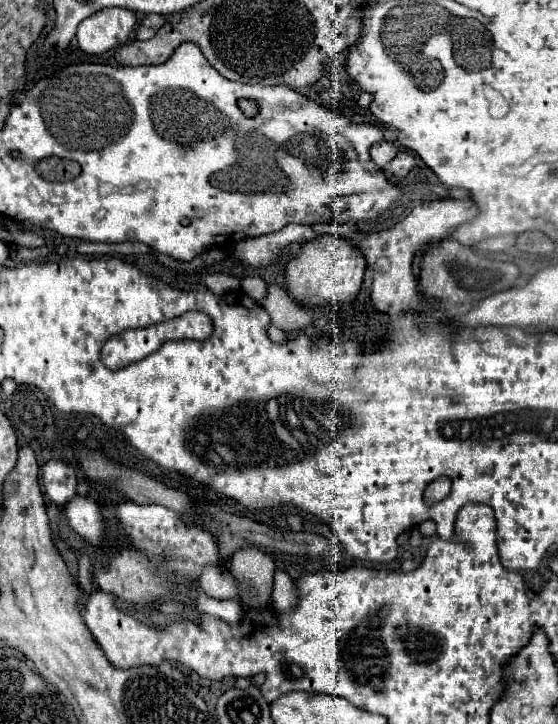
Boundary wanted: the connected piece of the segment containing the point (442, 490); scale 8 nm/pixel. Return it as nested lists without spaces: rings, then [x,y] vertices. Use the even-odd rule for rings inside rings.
[[[440,477],[431,482],[424,492],[424,500],[432,505],[445,499],[451,490],[451,480],[448,477]]]

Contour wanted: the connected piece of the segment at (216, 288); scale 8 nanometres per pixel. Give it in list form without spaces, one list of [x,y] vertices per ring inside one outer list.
[[[210,273],[204,277],[204,285],[214,293],[224,293],[224,291],[240,289],[240,279],[228,273]]]

